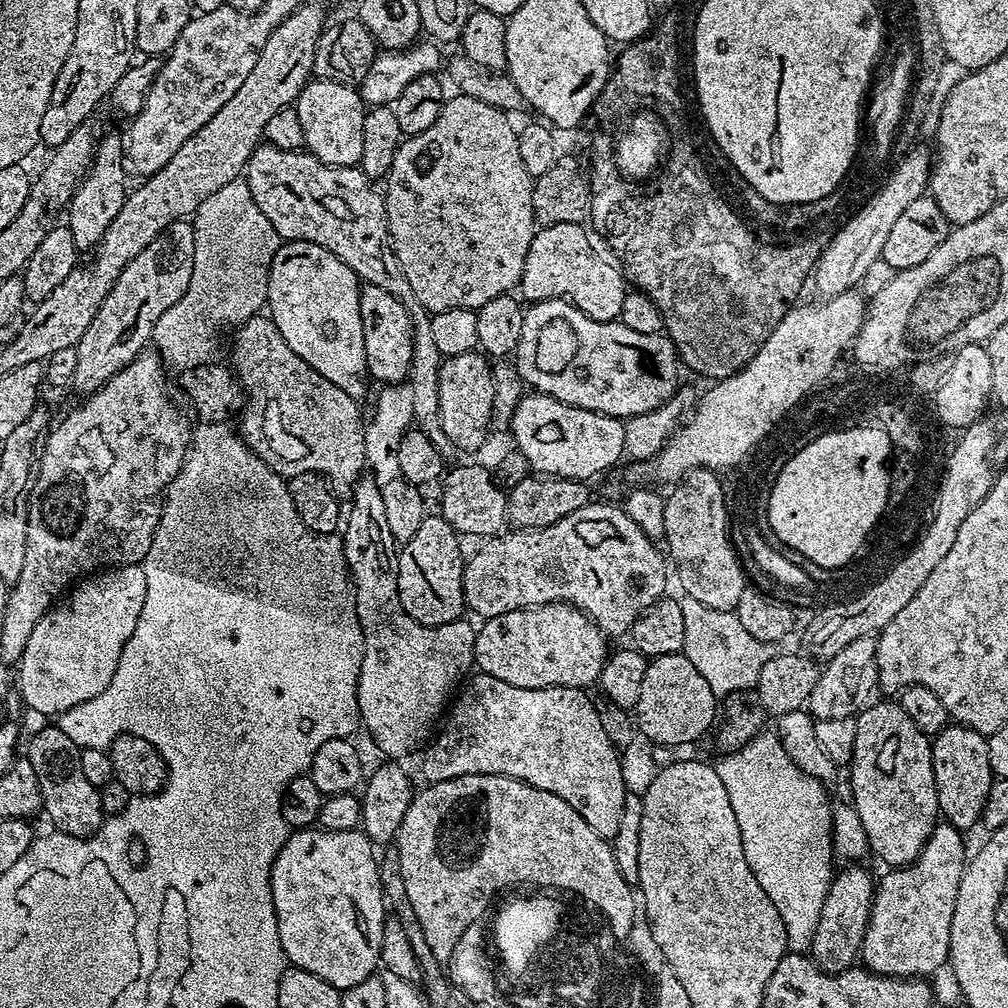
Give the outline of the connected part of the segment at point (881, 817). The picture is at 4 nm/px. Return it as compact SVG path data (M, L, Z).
M896 702L869 704L856 716L856 725L858 734L854 737L854 754L850 765L852 771L850 803L856 809L858 818L862 818L862 830L866 830L871 855L885 860L888 866L911 864L920 856L940 816L929 737L924 736L922 730L918 730L918 726L914 726L910 714L906 714L906 710L902 710Z

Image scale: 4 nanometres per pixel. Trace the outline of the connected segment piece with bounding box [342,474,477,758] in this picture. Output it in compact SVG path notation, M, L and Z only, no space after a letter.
M364 474L353 484L350 493L352 505L349 508L347 505L346 515L342 520L344 561L348 563L348 574L352 578L352 587L356 593L356 613L364 635L362 670L358 674L358 706L363 731L366 730L372 735L377 750L385 752L388 755L385 757L388 758L404 758L400 756L408 756L416 751L419 753L425 747L438 721L445 715L446 705L453 695L452 687L460 679L461 681L465 679L464 671L468 667L470 669L473 667L477 629L471 628L464 618L456 620L453 624L433 626L414 622L414 618L406 614L398 598L398 566L396 565L398 545L390 534L390 526L386 523L382 487L378 480L376 484L375 479L377 480L375 475Z

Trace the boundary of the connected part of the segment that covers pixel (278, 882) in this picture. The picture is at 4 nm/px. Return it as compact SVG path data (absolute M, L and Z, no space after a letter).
M313 826L293 831L272 863L270 886L285 961L291 967L306 970L341 990L358 986L358 982L373 975L380 964L386 901L380 885L378 856L372 851L374 845L363 831L328 832Z

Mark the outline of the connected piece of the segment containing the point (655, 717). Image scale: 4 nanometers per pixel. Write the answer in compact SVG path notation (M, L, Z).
M681 653L666 654L665 656L651 657L646 666L646 678L642 678L642 691L634 709L634 721L639 735L644 736L656 746L669 746L668 744L692 744L699 736L708 732L712 719L718 716L718 697L710 688L702 674L690 658Z

